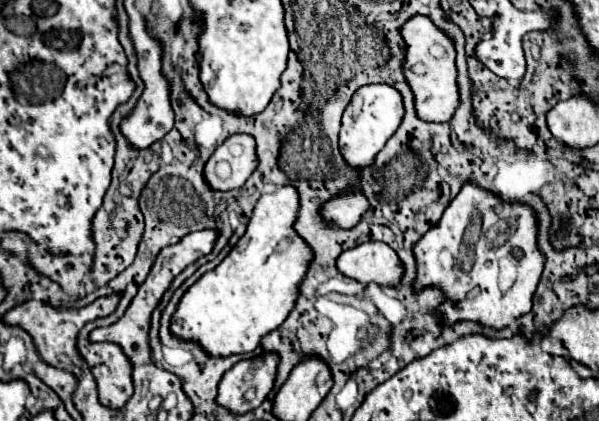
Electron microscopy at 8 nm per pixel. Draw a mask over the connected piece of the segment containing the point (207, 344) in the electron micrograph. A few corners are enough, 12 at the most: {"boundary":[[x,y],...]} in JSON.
{"boundary":[[297,189],[261,195],[231,253],[183,293],[171,335],[253,351],[313,257]]}

